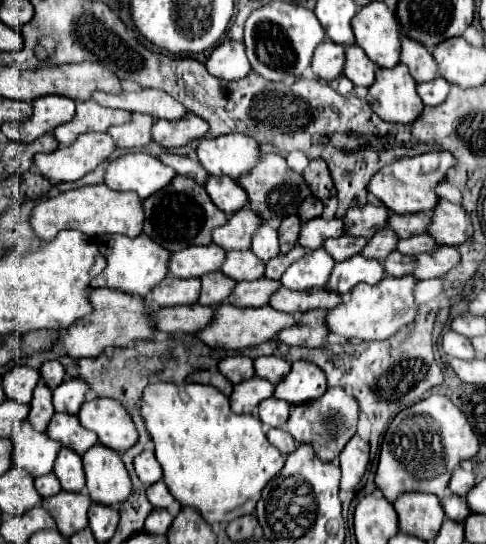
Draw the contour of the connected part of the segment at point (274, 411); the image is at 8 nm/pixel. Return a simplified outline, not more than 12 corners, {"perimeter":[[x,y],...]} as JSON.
{"perimeter":[[271,397],[257,411],[265,427],[285,427],[291,405]]}

